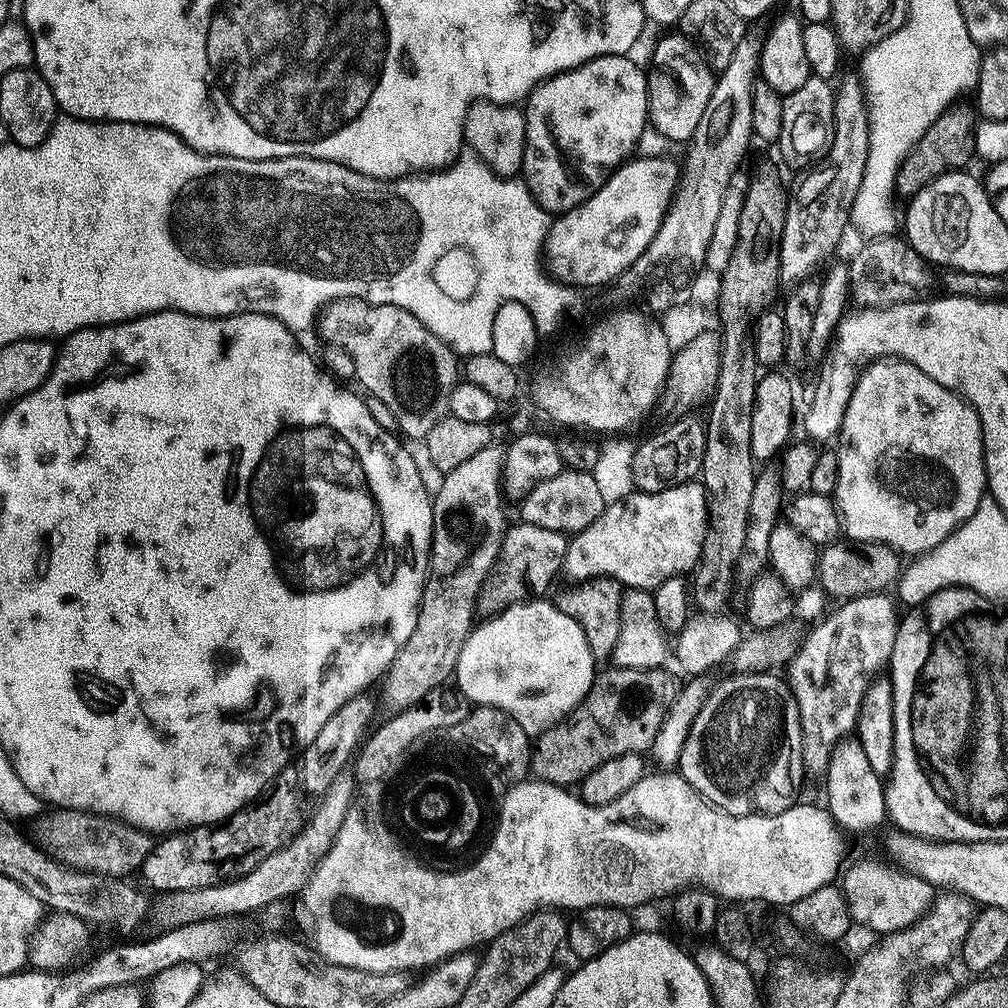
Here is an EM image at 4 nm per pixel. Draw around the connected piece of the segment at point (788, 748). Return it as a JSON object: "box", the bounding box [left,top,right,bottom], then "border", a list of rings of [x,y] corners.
{"box":[678,672,802,816],"border":[[[753,672],[751,674],[740,674],[744,676],[732,676],[729,680],[724,680],[720,685],[713,687],[704,699],[704,705],[698,710],[698,718],[694,718],[694,726],[690,730],[690,734],[686,738],[686,746],[680,755],[678,765],[679,775],[684,777],[686,782],[690,782],[690,786],[694,786],[694,790],[698,790],[704,796],[708,803],[716,808],[721,808],[724,812],[729,812],[732,816],[769,816],[770,814],[778,814],[782,810],[792,807],[796,796],[796,784],[792,781],[792,768],[799,769],[802,765],[802,754],[800,753],[800,715],[796,706],[796,700],[792,696],[792,690],[788,687],[783,679],[780,680],[779,675],[772,672]]]}

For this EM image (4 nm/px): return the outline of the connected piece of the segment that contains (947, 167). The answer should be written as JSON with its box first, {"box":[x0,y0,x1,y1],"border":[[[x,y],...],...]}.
{"box":[896,106,978,198],"border":[[[953,106],[944,111],[935,122],[922,134],[922,138],[914,148],[908,151],[902,166],[898,170],[896,179],[897,197],[911,198],[926,187],[934,178],[938,178],[947,172],[958,172],[969,167],[968,163],[976,156],[976,126],[978,116],[971,107],[960,108]]]}

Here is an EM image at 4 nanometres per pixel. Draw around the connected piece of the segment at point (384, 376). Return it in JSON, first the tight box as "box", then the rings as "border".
{"box":[318,300,462,441],"border":[[[334,300],[324,305],[318,320],[319,328],[325,341],[337,344],[351,354],[356,366],[355,379],[360,380],[361,386],[365,388],[363,391],[386,402],[390,414],[394,414],[396,428],[404,431],[409,441],[423,441],[430,430],[434,430],[434,426],[438,426],[438,422],[449,415],[450,398],[462,376],[457,353],[445,340],[422,326],[422,322],[418,322],[410,310],[385,304],[367,304],[364,300]]]}

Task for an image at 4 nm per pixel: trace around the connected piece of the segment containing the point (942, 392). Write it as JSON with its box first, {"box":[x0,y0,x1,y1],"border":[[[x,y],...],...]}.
{"box":[834,358,988,558],"border":[[[876,358],[857,376],[860,377],[855,377],[852,394],[848,397],[848,405],[834,441],[834,451],[838,458],[838,482],[834,493],[834,503],[839,527],[842,529],[843,535],[844,532],[848,535],[845,537],[849,541],[861,544],[879,544],[897,554],[903,554],[905,557],[908,555],[908,558],[921,556],[923,552],[937,548],[956,527],[966,523],[974,514],[974,510],[978,510],[978,502],[986,494],[988,479],[984,469],[984,443],[982,442],[980,419],[972,409],[972,405],[959,392],[934,382],[934,378],[922,374],[922,370],[918,370],[918,366],[905,360]]]}

